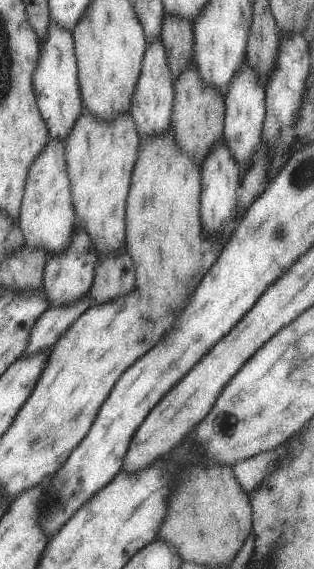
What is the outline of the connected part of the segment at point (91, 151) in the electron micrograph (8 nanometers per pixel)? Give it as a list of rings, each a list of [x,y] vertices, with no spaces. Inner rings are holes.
[[[81,108],[79,118],[69,130],[64,141],[66,172],[71,184],[71,202],[75,212],[76,226],[83,228],[91,238],[95,251],[101,254],[119,252],[125,246],[125,202],[129,190],[131,170],[137,160],[137,144],[139,136],[133,124],[129,110],[125,114],[115,116],[113,120],[97,120],[85,108]]]

